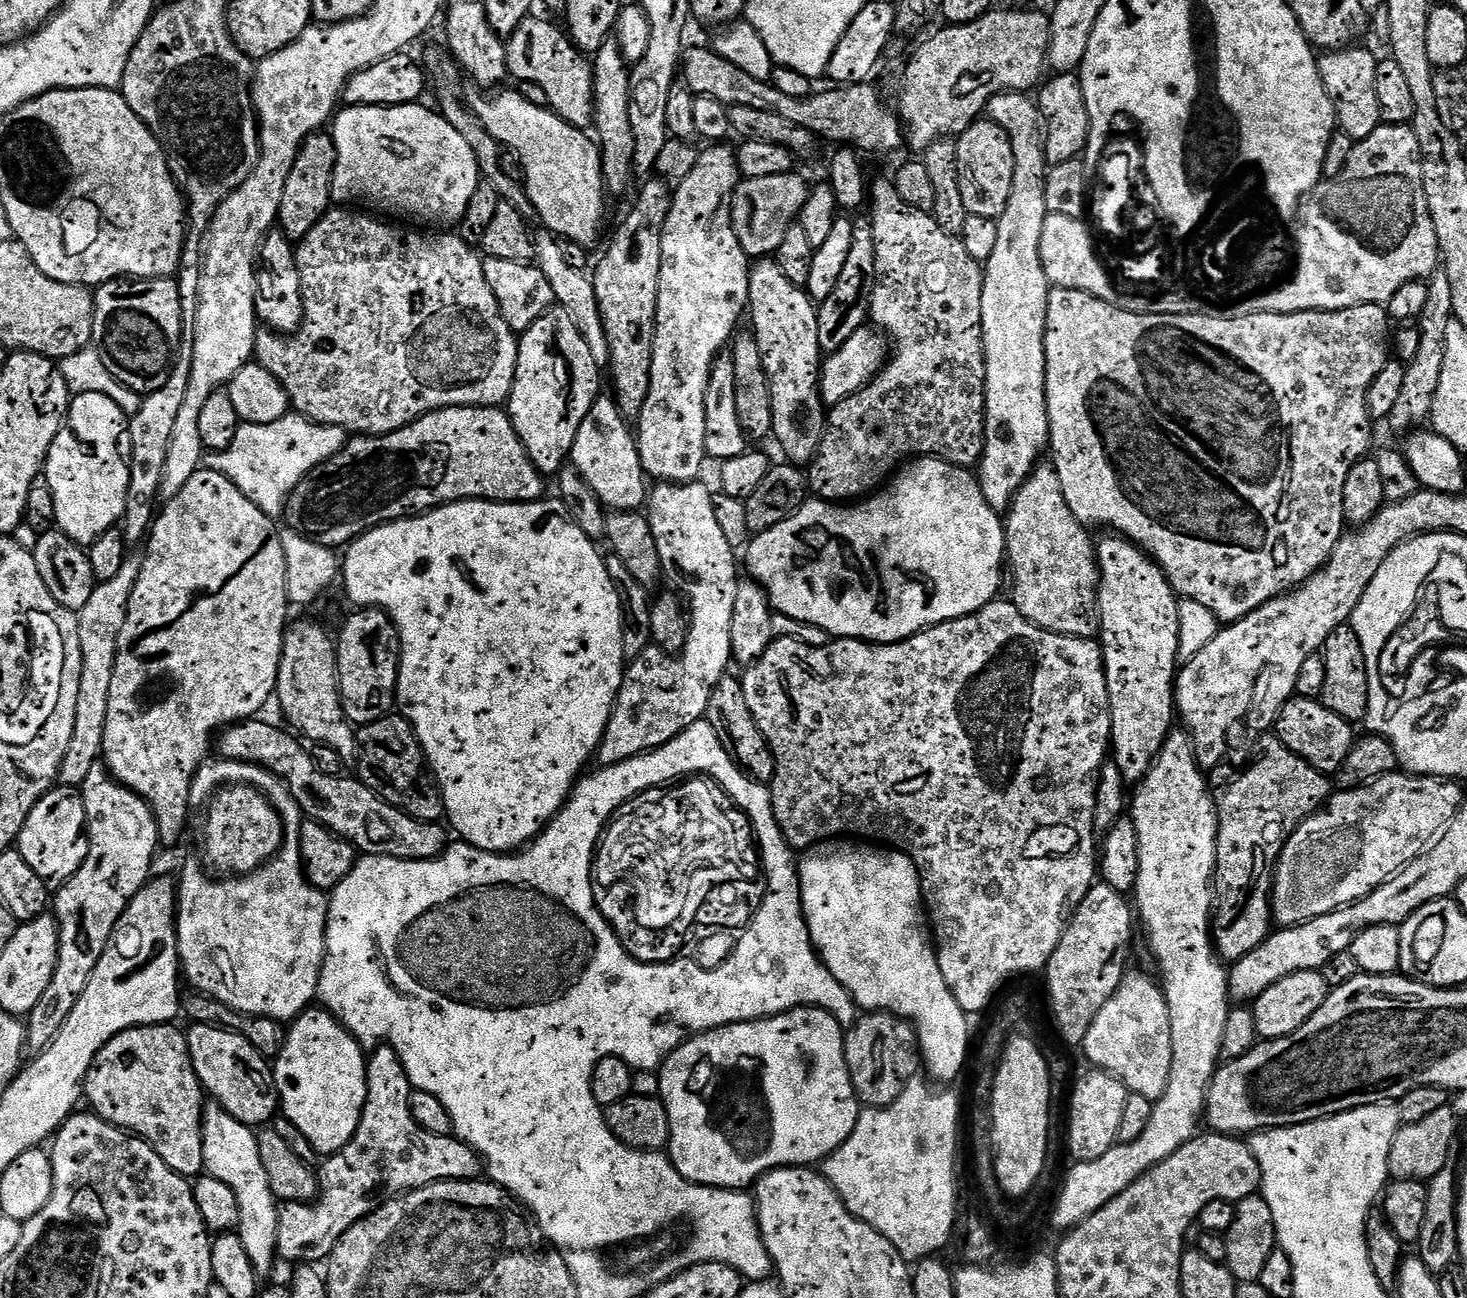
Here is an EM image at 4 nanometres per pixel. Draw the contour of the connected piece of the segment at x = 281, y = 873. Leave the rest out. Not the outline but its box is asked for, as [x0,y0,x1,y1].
[176,831,328,1022]

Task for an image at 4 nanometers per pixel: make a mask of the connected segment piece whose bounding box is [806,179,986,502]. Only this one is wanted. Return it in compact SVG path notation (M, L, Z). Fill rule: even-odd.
M891 179L871 181L870 204L872 200L872 233L874 234L874 254L876 255L876 281L872 297L868 303L871 323L881 333L890 337L890 359L881 368L877 376L859 388L850 398L831 405L826 416L824 437L806 468L808 486L813 497L829 502L852 502L873 490L879 489L905 462L922 456L937 456L951 464L971 469L979 465L980 454L984 446L984 387L986 386L986 366L984 365L984 343L982 342L982 286L984 269L981 261L970 258L966 246L962 246L959 236L951 236L942 226L938 226L936 217L930 212L914 210L910 202L902 202L895 183Z

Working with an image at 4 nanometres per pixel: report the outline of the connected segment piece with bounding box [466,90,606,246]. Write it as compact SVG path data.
M518 90L504 91L497 91L495 95L469 95L466 103L474 115L481 120L485 130L501 146L507 149L508 152L510 150L520 155L520 164L524 167L524 178L522 177L524 191L527 192L528 198L535 208L535 215L548 227L545 229L560 240L573 240L585 246L592 246L592 243L599 238L600 231L604 228L604 196L606 197L606 189L602 166L600 165L599 147L587 131L566 123L551 108L528 102Z

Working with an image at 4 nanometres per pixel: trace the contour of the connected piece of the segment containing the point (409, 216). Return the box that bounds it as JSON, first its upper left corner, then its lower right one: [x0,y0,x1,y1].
[330,103,482,230]

